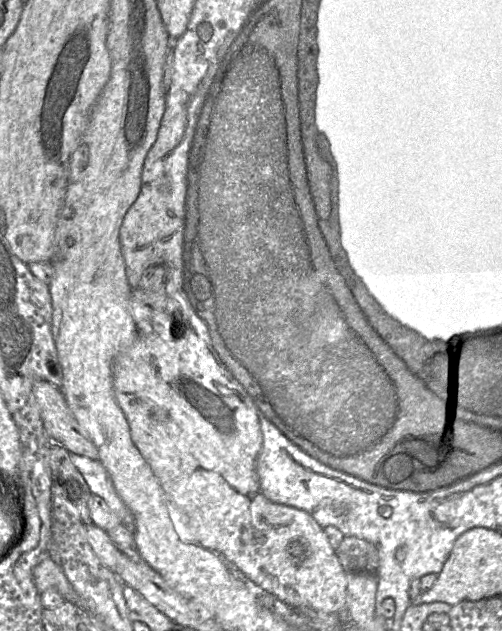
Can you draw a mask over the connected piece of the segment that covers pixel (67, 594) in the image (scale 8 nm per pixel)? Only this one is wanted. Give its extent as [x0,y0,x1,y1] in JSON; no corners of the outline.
[33,558,78,604]

